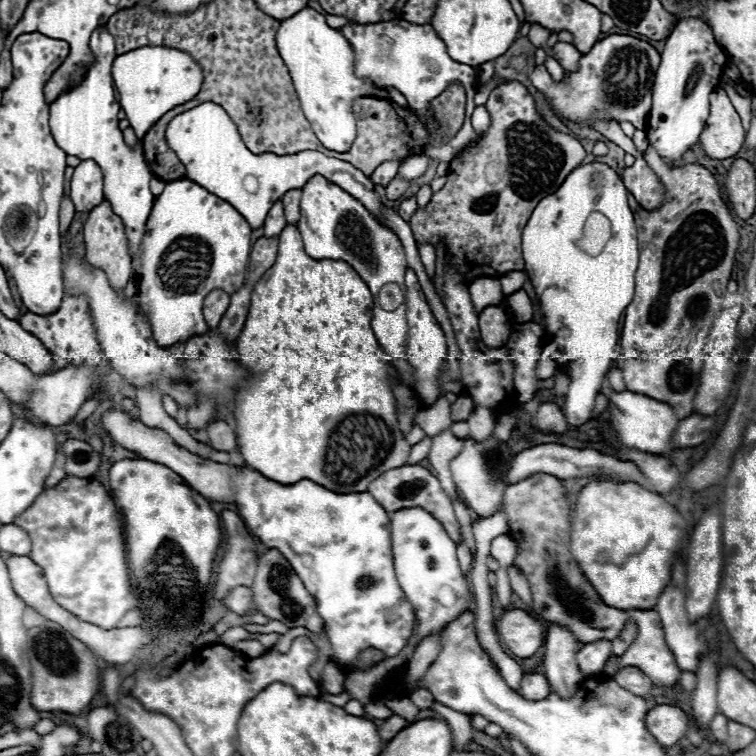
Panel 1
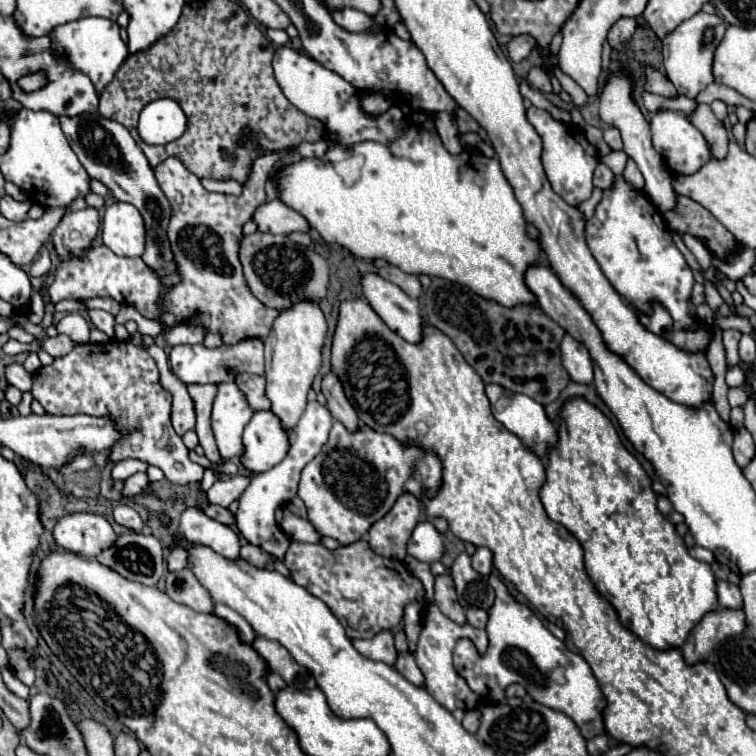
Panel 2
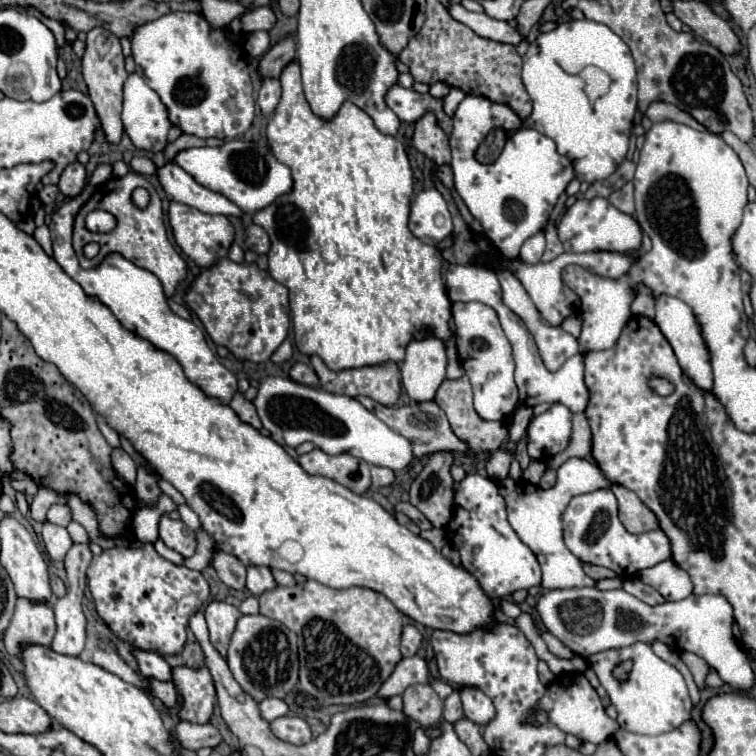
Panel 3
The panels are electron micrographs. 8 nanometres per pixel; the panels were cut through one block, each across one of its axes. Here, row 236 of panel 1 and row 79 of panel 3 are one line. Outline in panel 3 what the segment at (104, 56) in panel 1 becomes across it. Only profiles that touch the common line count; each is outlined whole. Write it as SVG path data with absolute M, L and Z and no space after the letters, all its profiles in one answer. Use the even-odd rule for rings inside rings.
M134 72L128 76L124 84L124 110L122 110L122 122L124 122L124 132L132 140L132 144L140 150L148 152L164 152L168 144L168 130L172 126L168 118L166 106L160 102L158 94Z

